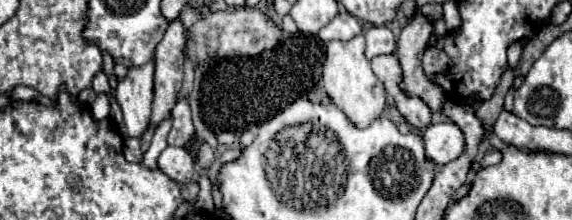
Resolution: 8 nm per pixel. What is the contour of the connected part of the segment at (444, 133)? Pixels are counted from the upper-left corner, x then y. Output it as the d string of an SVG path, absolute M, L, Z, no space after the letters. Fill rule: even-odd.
M453 121L429 125L423 133L423 139L425 139L427 155L437 165L445 165L445 163L457 159L465 145L463 131Z

